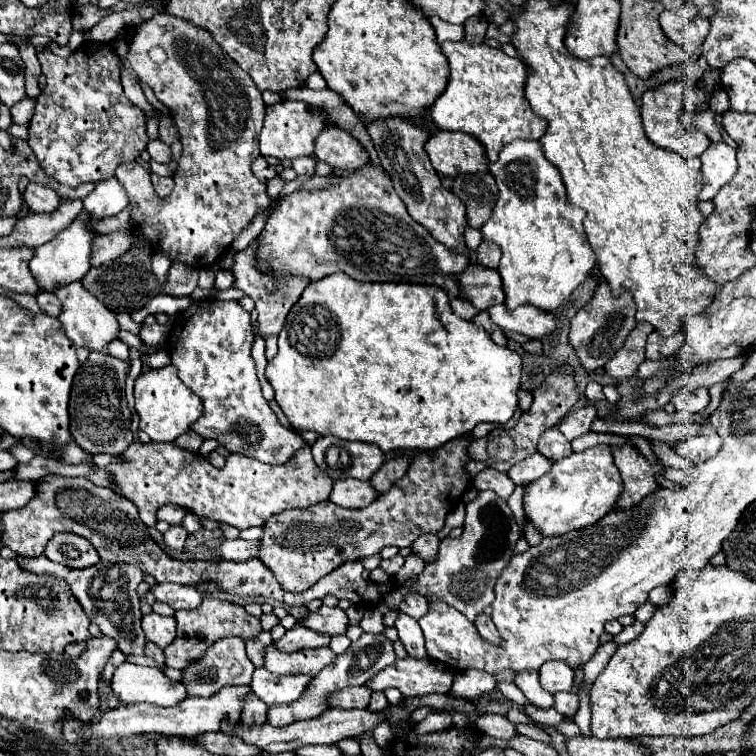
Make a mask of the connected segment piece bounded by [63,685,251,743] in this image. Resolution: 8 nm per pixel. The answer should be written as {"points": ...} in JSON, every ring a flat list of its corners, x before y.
{"points":[[225,687,213,693,213,697,189,697,175,707,157,707,149,703,135,705,119,705,107,711,99,723,79,725,77,721,65,721,63,735,69,743,77,743,79,739,99,739,99,737,129,737,137,733,161,733,161,735,177,735,177,737,195,737,201,733,221,733,221,721,227,715,227,723,241,719,241,709,245,697,251,695,251,687]]}

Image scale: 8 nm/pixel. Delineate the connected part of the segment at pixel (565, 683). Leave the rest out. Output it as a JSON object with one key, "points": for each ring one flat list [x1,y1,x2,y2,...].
{"points":[[547,661,539,669,539,683,549,693,559,691,571,691,575,673,569,669,569,665,563,665,561,661]]}

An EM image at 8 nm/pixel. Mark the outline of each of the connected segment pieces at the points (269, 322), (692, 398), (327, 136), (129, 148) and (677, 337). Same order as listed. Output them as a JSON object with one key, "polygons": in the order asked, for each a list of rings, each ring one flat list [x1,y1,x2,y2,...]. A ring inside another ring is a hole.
{"polygons":[[[249,247,235,253,231,273,233,273,233,277,237,277,237,281,233,281,233,287,241,289,247,297,251,297,255,301,255,309,259,313,259,333,263,337,269,337,269,335,281,331,289,309,299,301,303,289,311,283,311,281,305,281,305,277,289,277,289,281,285,281,285,285,277,285,277,281,273,281,273,277,271,279,261,277,261,273,257,273,257,265,253,265,253,249,249,249]],[[707,387,697,389,677,389,679,393,673,393,673,401,669,401,677,411,685,413,699,413,709,405,709,391]],[[329,125,329,129,319,133,313,155,333,169,355,171,369,163,369,153,365,147,351,133,345,133,345,129,339,129,337,125]],[[83,43,71,57,63,59,53,55,49,49,37,53,47,85,37,97,35,115,29,123,29,147,33,149,39,167,45,175,53,177,61,185,79,187,81,183,99,183,113,177,119,163,135,161,149,141,145,131,145,113,137,109,123,93,119,79,119,57,109,43]],[[657,331,649,333,647,337,647,347,645,347,645,357,651,359,651,361,657,361,657,359,663,359,663,357,669,357,673,355,685,341,685,333,683,331,677,331,673,337,661,337]]]}

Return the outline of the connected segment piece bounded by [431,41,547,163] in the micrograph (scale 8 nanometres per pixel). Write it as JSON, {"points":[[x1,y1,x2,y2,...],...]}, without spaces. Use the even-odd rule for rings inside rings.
{"points":[[445,41,441,49,449,61,449,83,431,107,431,117,441,129,465,131,479,139,491,163,499,151,515,139,541,139,547,121,537,117,525,99,523,89,531,71,521,59,513,59,487,43]]}

